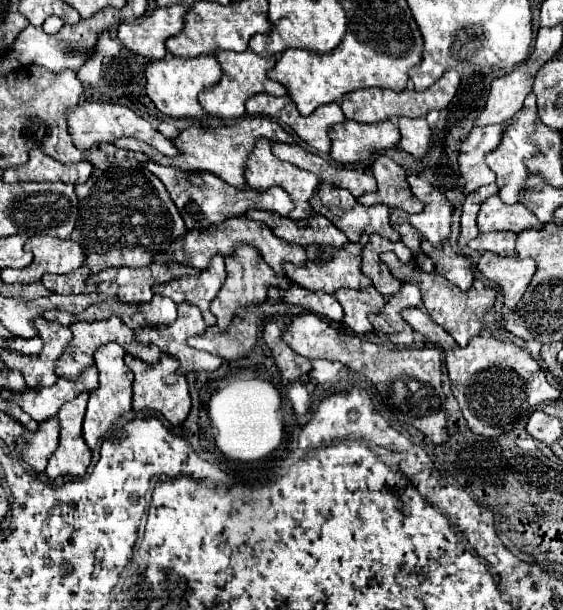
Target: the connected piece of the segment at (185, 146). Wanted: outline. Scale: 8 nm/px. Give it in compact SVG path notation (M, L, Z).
M241 117L235 121L235 125L221 125L221 127L201 127L201 125L191 125L181 131L181 135L173 141L177 149L181 151L181 161L185 161L185 169L189 171L207 171L217 175L219 179L227 181L229 185L237 189L247 189L245 181L245 169L247 169L247 159L259 139L269 139L269 141L281 141L281 143L293 143L291 133L287 133L279 123L269 121L267 117Z

